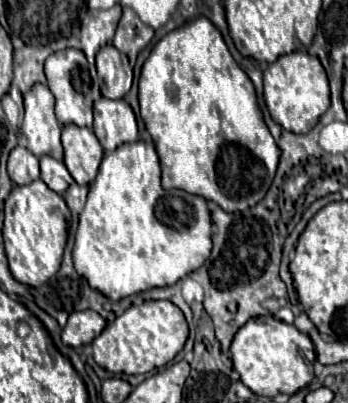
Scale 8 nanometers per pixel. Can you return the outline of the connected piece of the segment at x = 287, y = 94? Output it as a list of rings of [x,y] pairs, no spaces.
[[[298,50],[279,56],[263,74],[265,80],[265,104],[273,116],[273,120],[277,124],[281,124],[285,130],[295,132],[295,134],[305,134],[313,128],[313,124],[317,124],[319,116],[325,114],[325,110],[330,106],[330,88],[327,82],[327,74],[325,68],[321,66],[317,56],[310,55],[306,50]]]

